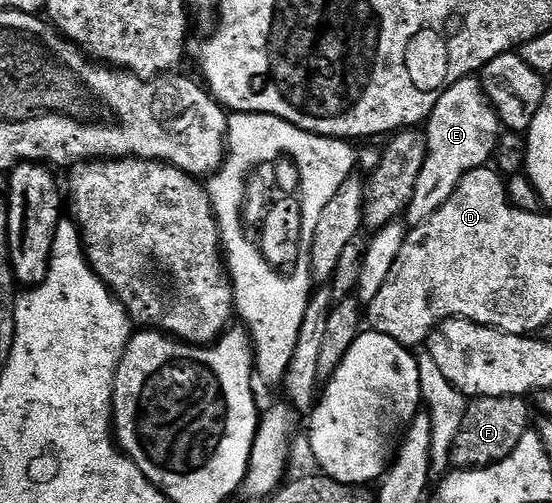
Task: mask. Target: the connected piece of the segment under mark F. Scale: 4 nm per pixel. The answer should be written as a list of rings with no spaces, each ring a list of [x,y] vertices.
[[[526,397],[473,398],[473,400],[467,404],[464,423],[456,435],[456,443],[450,452],[451,462],[453,462],[459,470],[483,469],[489,465],[495,465],[497,461],[502,461],[508,455],[512,455],[512,451],[516,451],[520,439],[524,439],[524,435],[531,432],[532,429],[532,425],[530,425],[530,409],[526,406],[526,403],[528,403]]]

